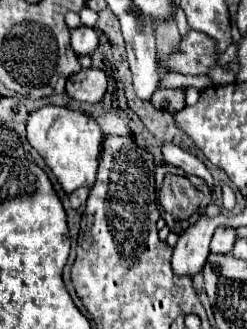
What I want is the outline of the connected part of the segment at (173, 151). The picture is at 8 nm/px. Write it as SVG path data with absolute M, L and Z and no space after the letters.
M168 142L168 144L162 146L162 156L164 156L166 164L182 168L186 174L194 174L194 176L204 178L208 182L210 190L212 190L212 176L210 176L208 168L194 154L190 154L190 152L186 152L186 150L182 150L182 148Z

